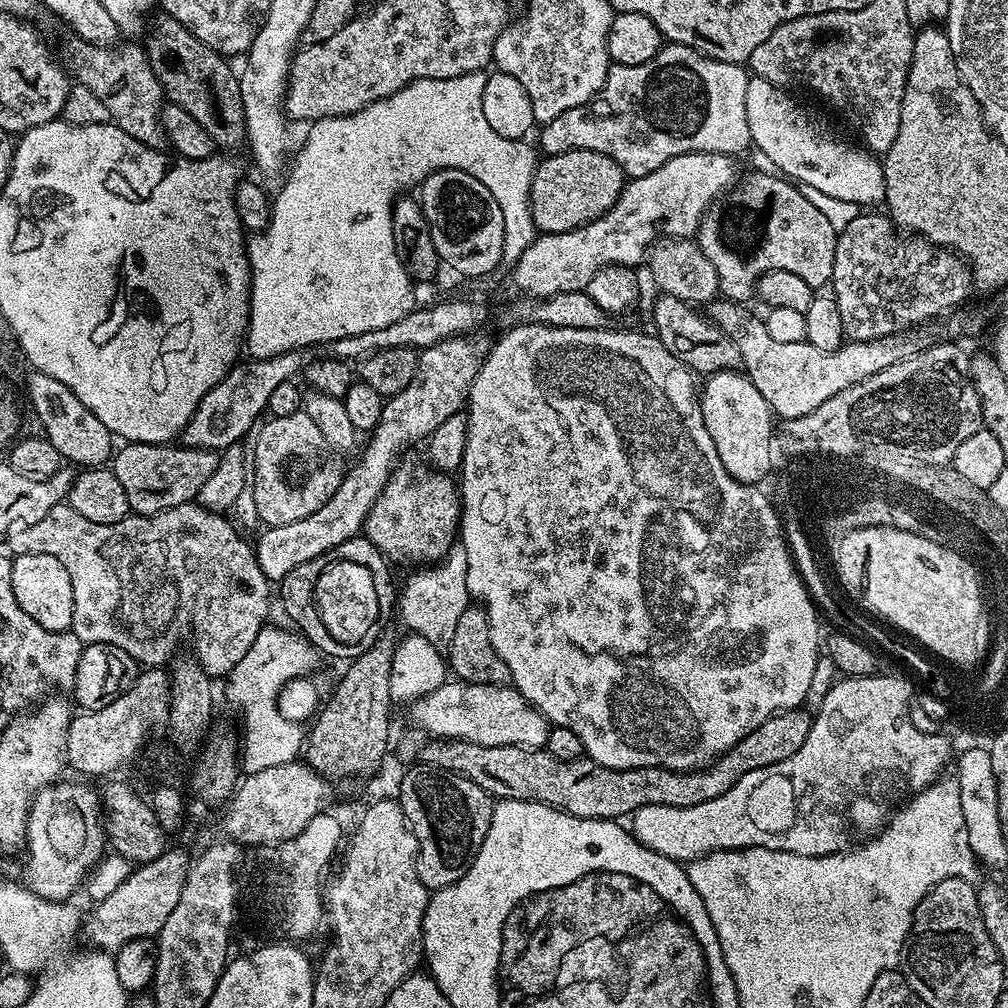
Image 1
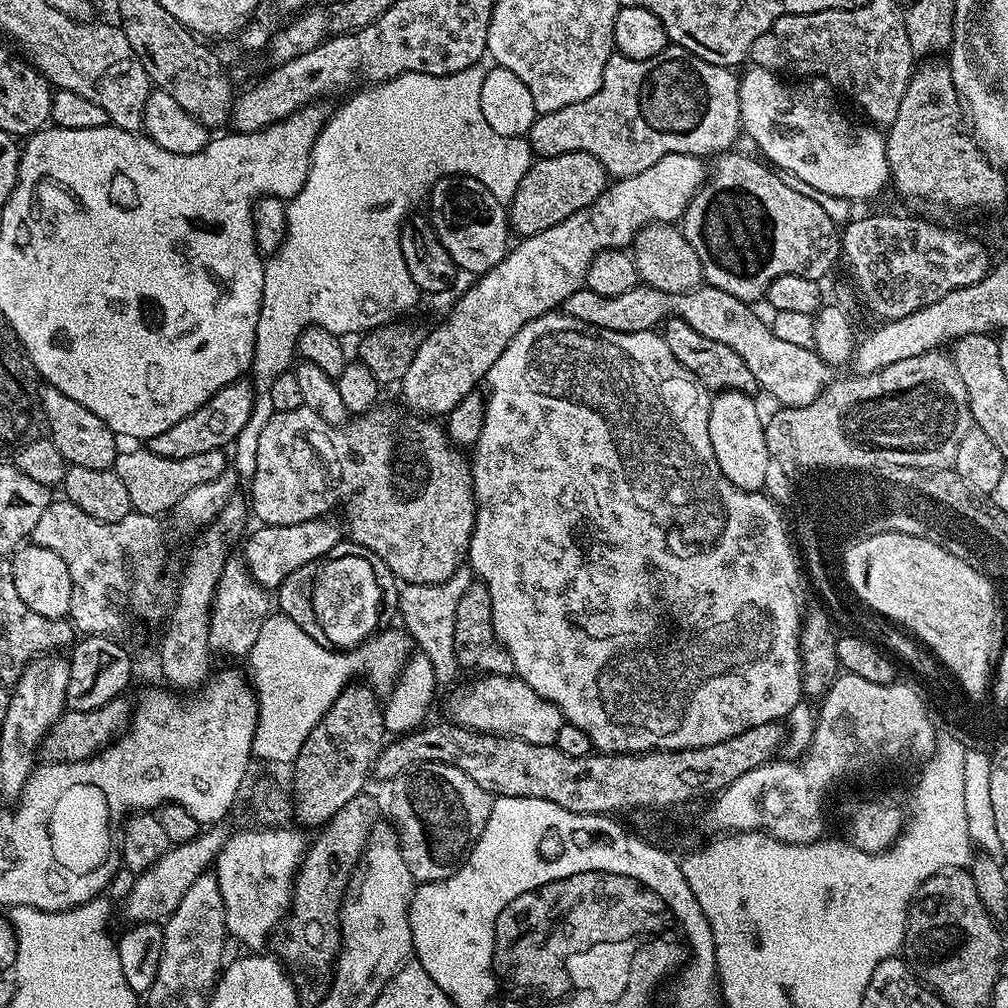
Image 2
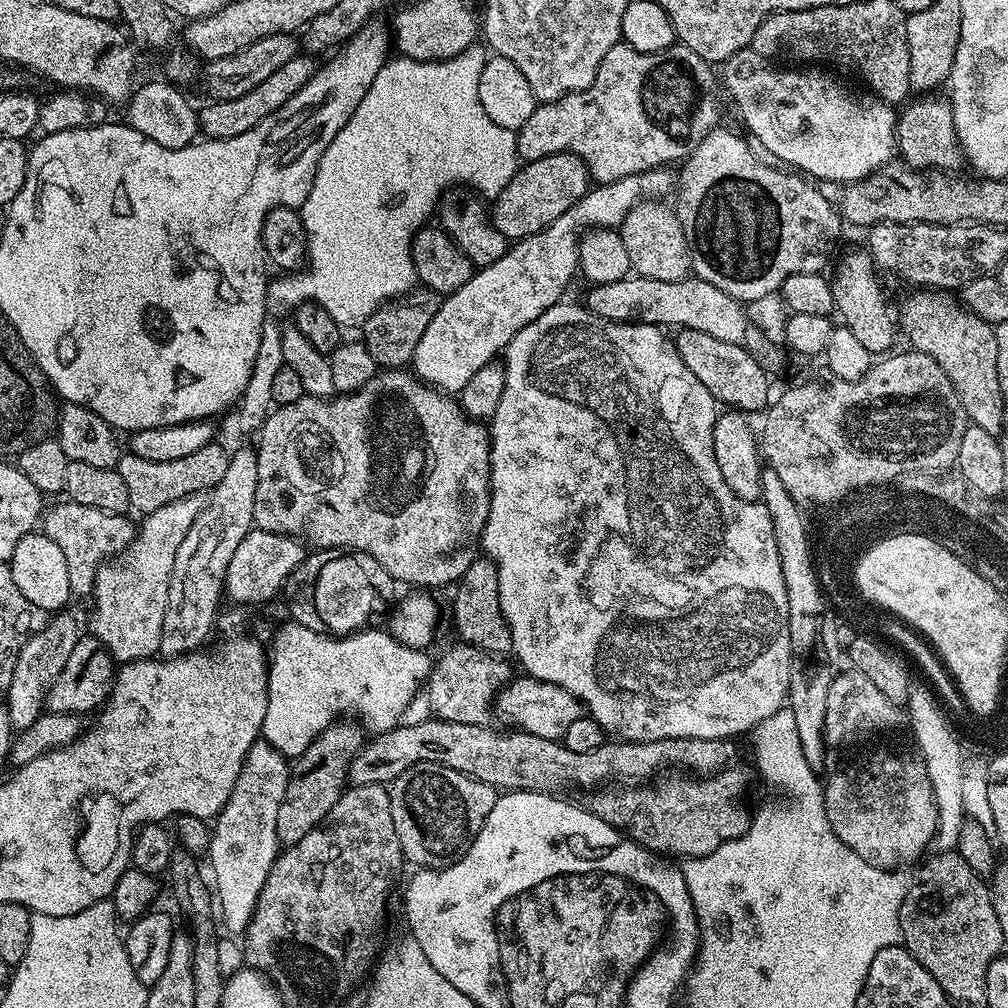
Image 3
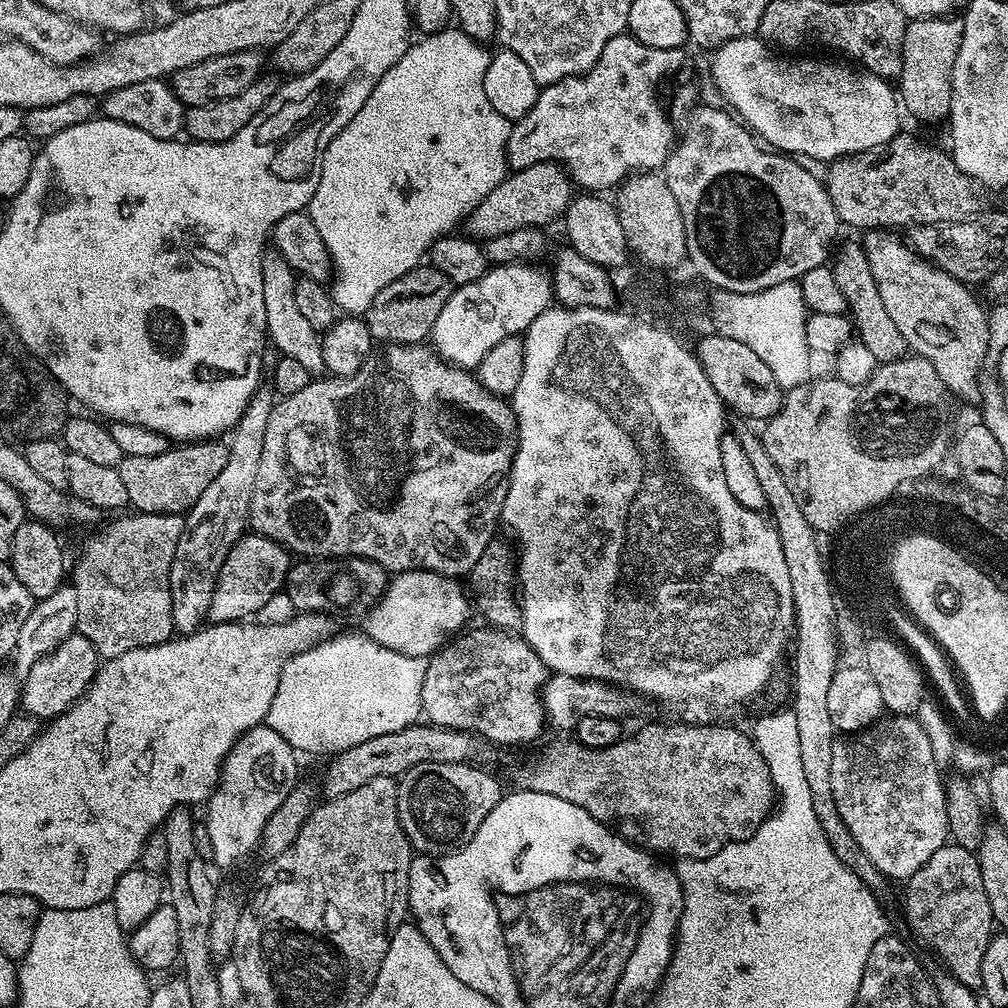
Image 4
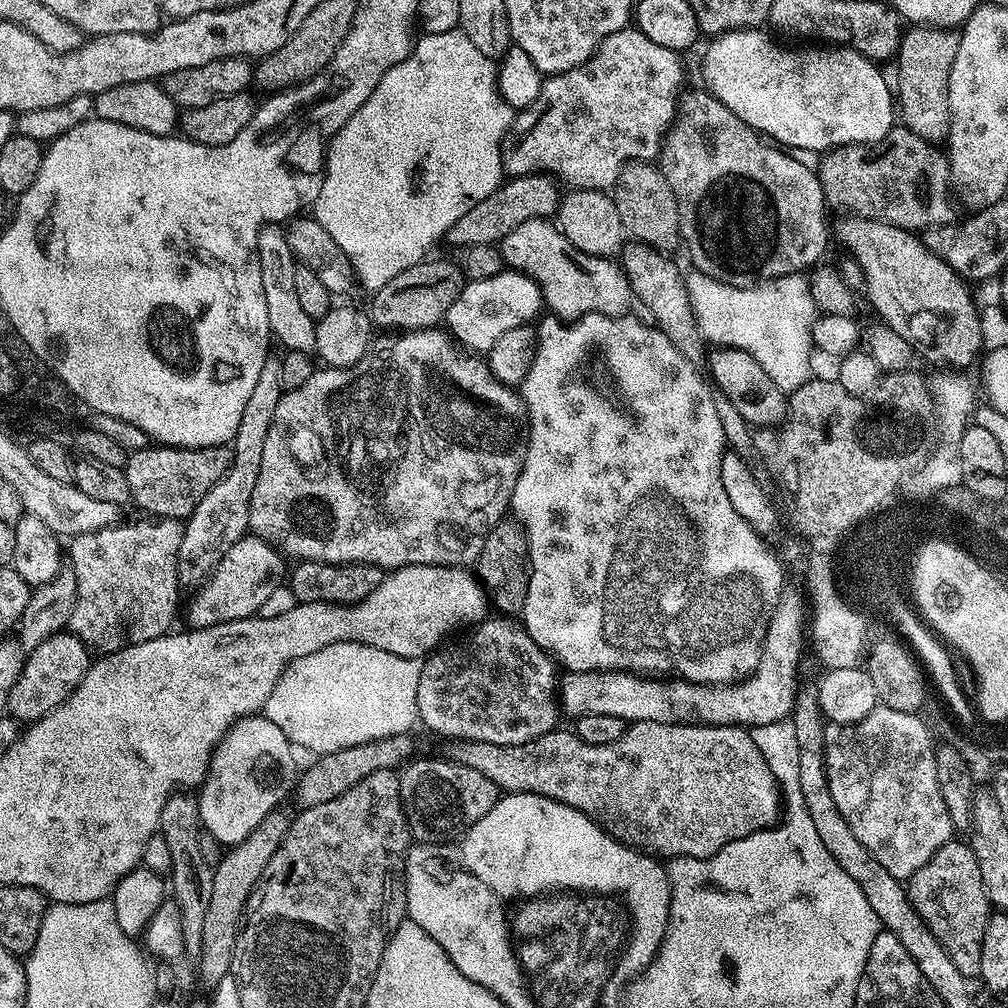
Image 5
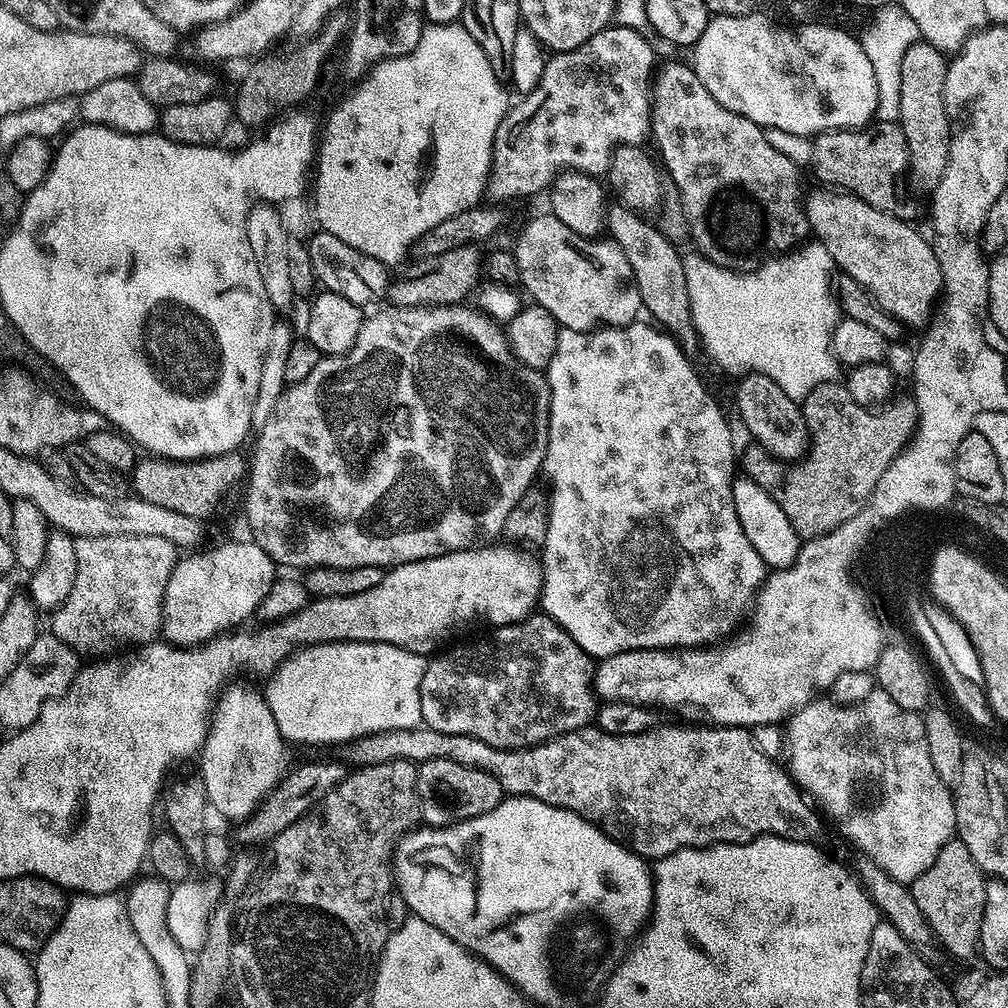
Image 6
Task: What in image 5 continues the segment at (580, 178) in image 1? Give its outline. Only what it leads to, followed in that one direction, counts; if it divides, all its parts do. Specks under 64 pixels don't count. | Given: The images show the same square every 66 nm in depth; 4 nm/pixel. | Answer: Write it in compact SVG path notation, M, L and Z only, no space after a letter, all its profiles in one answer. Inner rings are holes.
M547 174L511 177L507 182L501 183L500 187L494 190L494 194L490 194L490 198L478 202L474 210L466 210L466 214L462 214L462 218L458 218L454 226L450 226L447 243L452 243L454 247L460 248L459 250L483 244L499 245L500 241L506 238L506 234L510 234L510 230L515 230L517 226L522 226L522 222L539 216L555 217L562 199L561 189L556 187L557 181Z

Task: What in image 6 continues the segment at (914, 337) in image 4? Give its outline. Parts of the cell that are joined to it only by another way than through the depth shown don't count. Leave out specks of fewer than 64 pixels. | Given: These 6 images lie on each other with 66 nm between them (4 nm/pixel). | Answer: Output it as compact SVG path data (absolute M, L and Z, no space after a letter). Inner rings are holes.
M820 190L807 197L808 224L810 232L819 243L826 246L833 265L854 282L858 282L868 293L871 303L883 315L893 316L901 325L923 329L931 321L934 309L944 291L942 266L938 264L936 251L932 249L929 237L923 236L909 221L899 220L888 212L878 210L859 200L857 196L843 190Z

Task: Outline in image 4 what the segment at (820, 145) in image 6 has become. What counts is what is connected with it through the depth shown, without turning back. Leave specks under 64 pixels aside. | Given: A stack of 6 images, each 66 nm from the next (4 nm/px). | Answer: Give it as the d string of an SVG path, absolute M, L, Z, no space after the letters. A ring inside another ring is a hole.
M898 134L879 150L862 152L831 161L827 165L826 187L830 202L836 208L836 218L841 225L863 230L900 230L917 224L957 224L981 211L982 189L962 170L958 170L951 155L940 148L930 148L912 136Z

